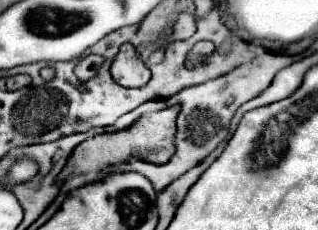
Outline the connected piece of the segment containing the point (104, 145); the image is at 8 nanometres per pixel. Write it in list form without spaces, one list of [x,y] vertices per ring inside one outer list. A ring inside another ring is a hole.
[[[173,106],[173,108],[161,110],[153,116],[145,116],[145,120],[137,120],[137,124],[133,124],[133,128],[113,132],[113,134],[101,134],[97,138],[89,138],[89,140],[81,142],[73,150],[73,154],[69,156],[65,168],[61,170],[61,174],[55,180],[65,182],[73,176],[99,172],[105,166],[113,166],[113,164],[121,164],[121,162],[129,162],[129,160],[145,160],[145,162],[151,162],[151,164],[165,164],[175,152],[173,136],[175,136],[177,112],[179,112],[179,108]],[[159,126],[165,126],[165,128],[159,128]]]

